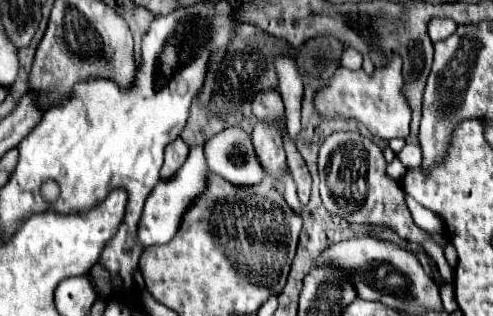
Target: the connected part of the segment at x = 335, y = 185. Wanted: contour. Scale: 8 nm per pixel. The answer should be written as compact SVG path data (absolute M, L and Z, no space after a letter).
M334 132L326 138L318 152L320 194L324 208L346 222L354 224L384 224L392 228L400 238L418 242L438 264L438 272L446 282L454 280L454 270L444 258L444 250L434 244L428 232L420 230L404 202L404 190L390 176L386 176L386 160L382 150L360 132Z

